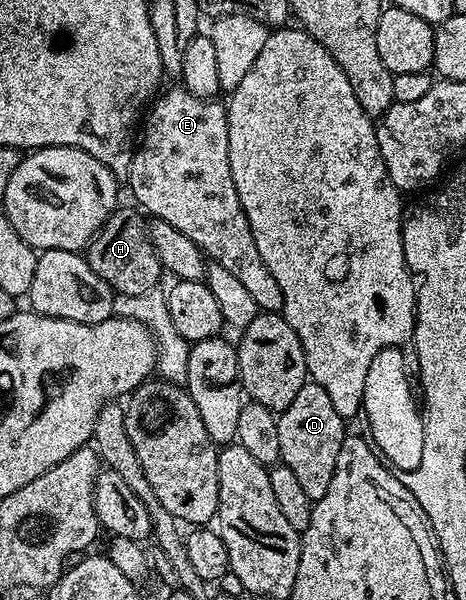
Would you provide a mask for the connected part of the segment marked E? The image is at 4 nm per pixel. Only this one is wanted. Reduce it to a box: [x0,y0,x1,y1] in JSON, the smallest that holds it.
[129,89,282,312]

